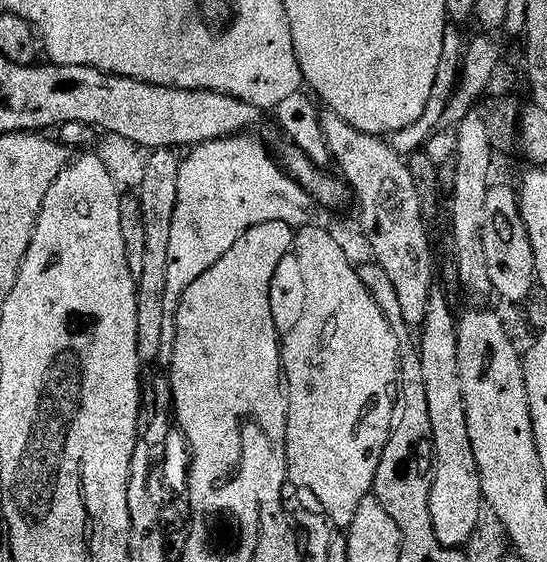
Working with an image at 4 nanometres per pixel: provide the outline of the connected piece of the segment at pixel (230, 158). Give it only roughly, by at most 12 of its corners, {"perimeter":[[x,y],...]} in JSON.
{"perimeter":[[253,136],[188,151],[163,340],[183,292],[251,228],[310,225],[311,195]]}

